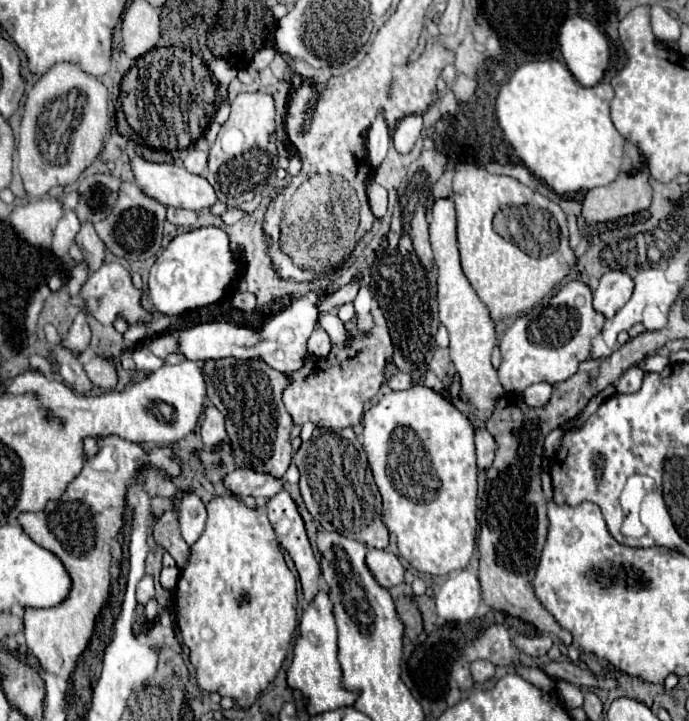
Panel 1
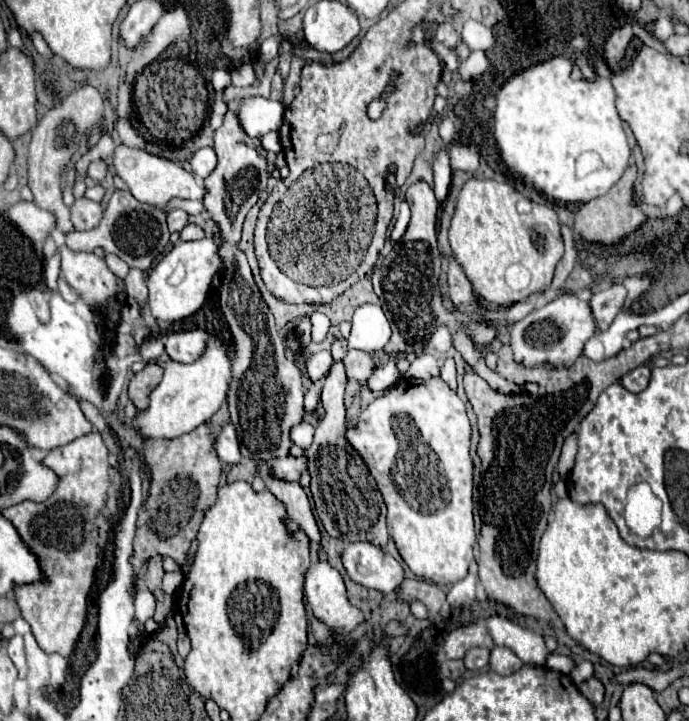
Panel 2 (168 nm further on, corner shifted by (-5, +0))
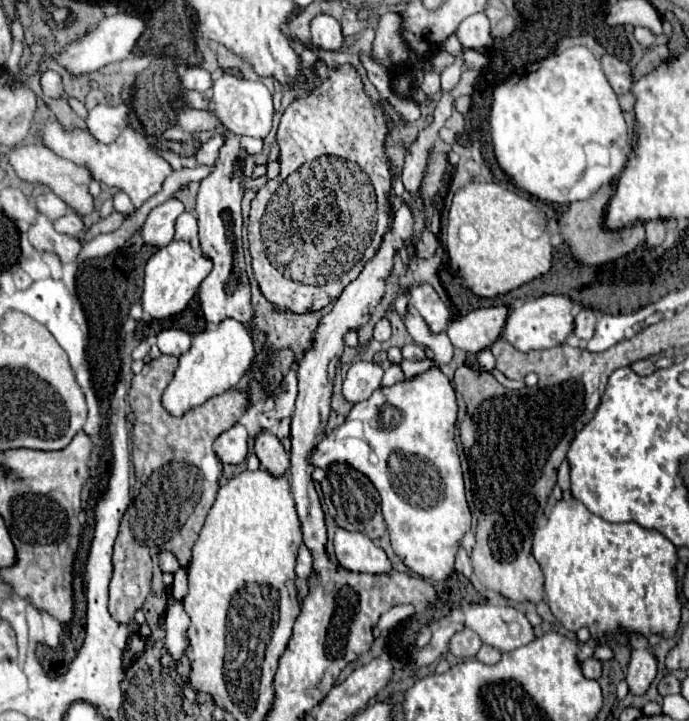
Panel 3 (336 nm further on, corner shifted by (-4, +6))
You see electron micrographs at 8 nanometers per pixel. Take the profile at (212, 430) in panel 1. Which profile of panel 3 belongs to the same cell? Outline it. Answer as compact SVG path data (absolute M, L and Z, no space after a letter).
M238 423L232 429L224 431L216 441L214 441L214 451L220 457L222 463L232 463L238 465L246 459L246 441L248 433L246 429Z

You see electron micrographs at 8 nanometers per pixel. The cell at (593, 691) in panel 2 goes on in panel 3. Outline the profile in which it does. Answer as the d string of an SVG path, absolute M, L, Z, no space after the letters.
M590 657L588 661L582 663L582 671L588 679L598 679L602 675L602 663L596 657Z

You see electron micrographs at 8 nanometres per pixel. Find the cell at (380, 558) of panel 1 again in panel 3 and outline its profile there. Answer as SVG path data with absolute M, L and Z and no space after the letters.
M338 527L334 535L334 553L338 563L350 571L388 573L392 569L386 553L364 533L352 533Z

